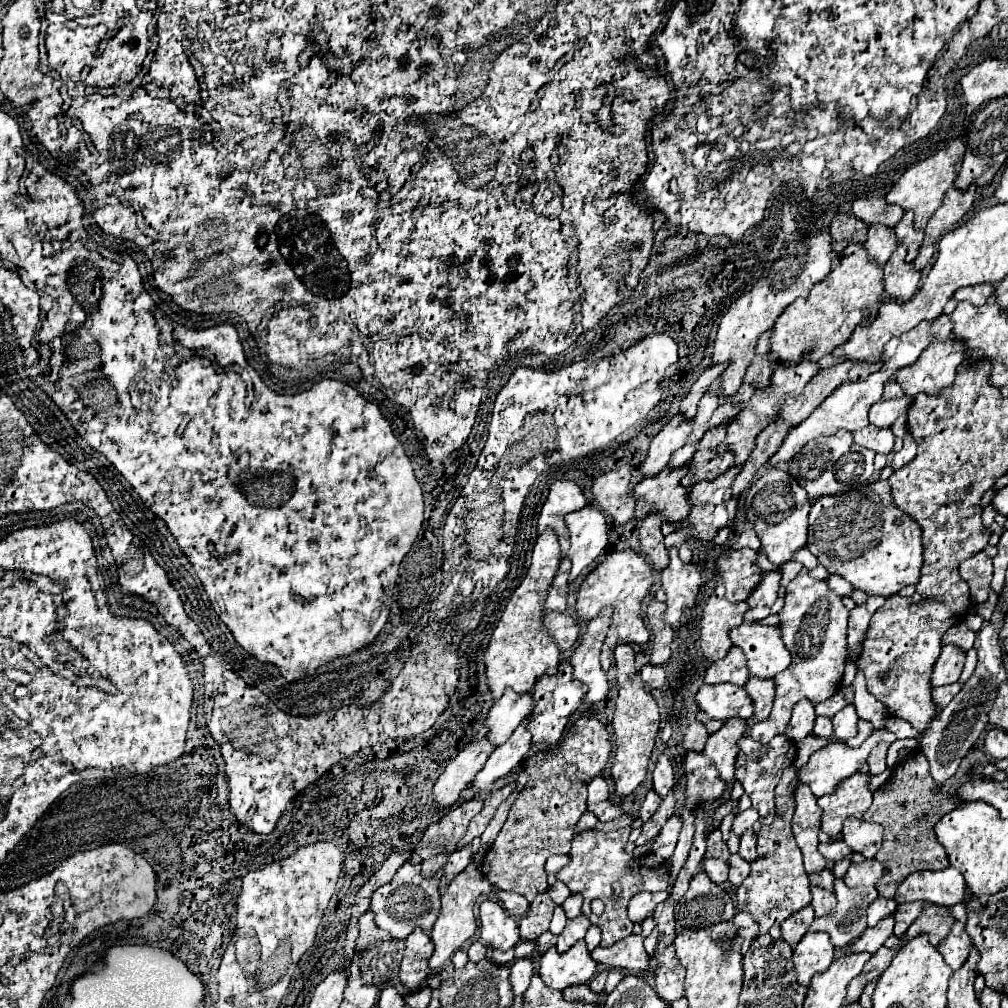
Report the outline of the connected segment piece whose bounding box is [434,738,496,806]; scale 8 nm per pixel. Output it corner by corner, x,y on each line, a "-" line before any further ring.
488,738
474,740
460,750
460,754
446,766
444,774
434,784
436,804
452,806
460,798
460,792
470,786
494,750
496,746

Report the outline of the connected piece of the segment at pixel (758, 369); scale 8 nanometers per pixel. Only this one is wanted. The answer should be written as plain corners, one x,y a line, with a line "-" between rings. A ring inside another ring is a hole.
768,330
760,342
758,342
758,352
756,352
756,358
752,362
752,366
748,368
744,380
746,382
756,382
758,388
764,388
770,384
770,376
772,376
772,354
770,354
770,346
768,346
768,340
770,340
770,334
772,330

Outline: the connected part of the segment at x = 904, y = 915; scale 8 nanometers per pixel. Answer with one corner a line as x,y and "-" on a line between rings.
908,902
908,904
900,904
898,906
898,910
894,912
894,920
896,920
896,924
894,924
894,936
900,938
908,930
908,926
920,914
922,906
924,906
922,902

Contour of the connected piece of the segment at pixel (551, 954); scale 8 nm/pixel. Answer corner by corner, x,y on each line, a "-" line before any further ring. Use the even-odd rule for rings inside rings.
580,940
568,952
560,954
554,946
542,954
540,978
552,990
564,990
572,984
586,984
594,978
598,964
592,960
586,942

